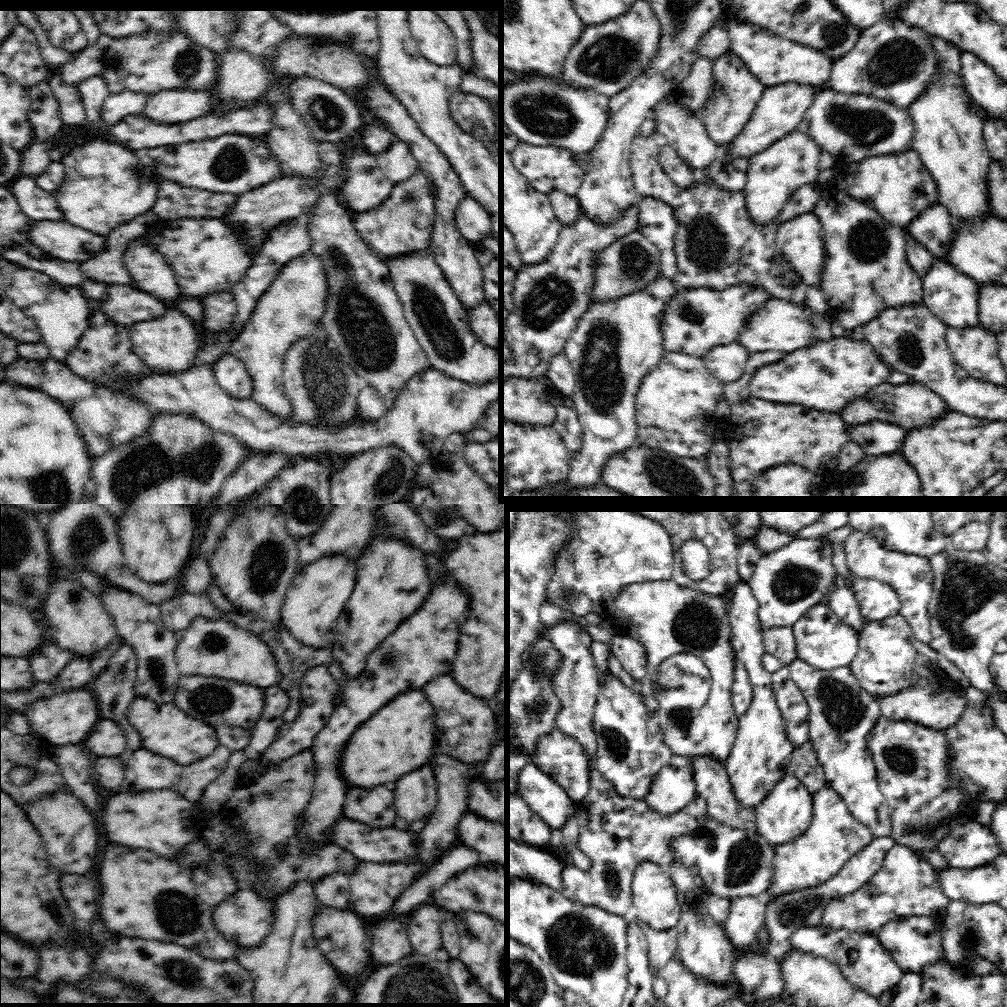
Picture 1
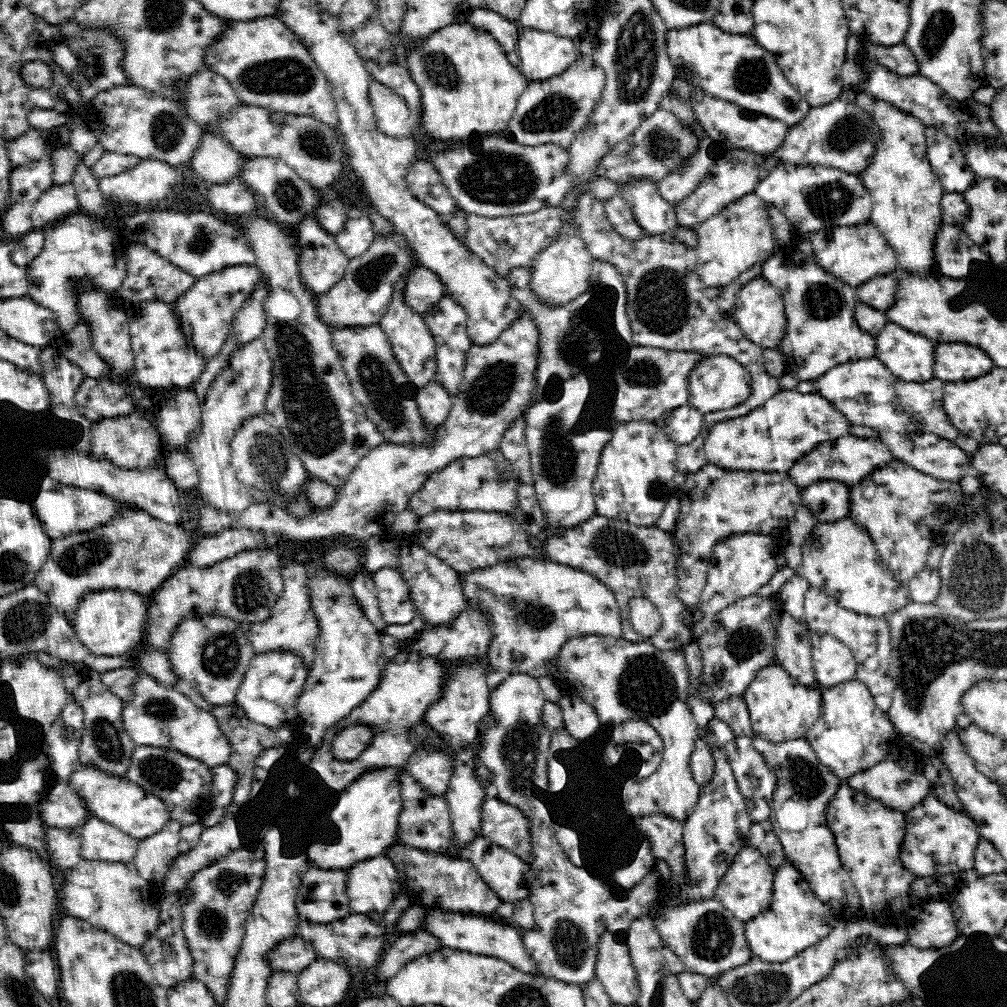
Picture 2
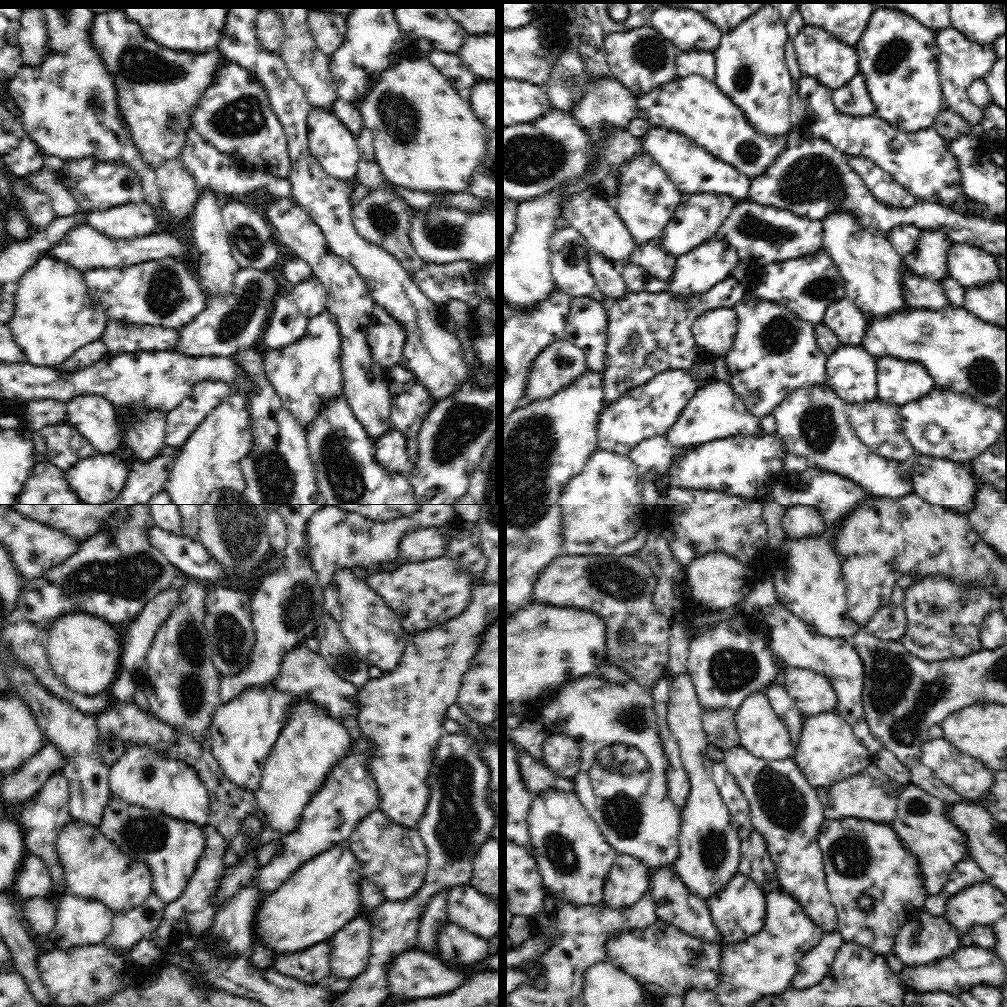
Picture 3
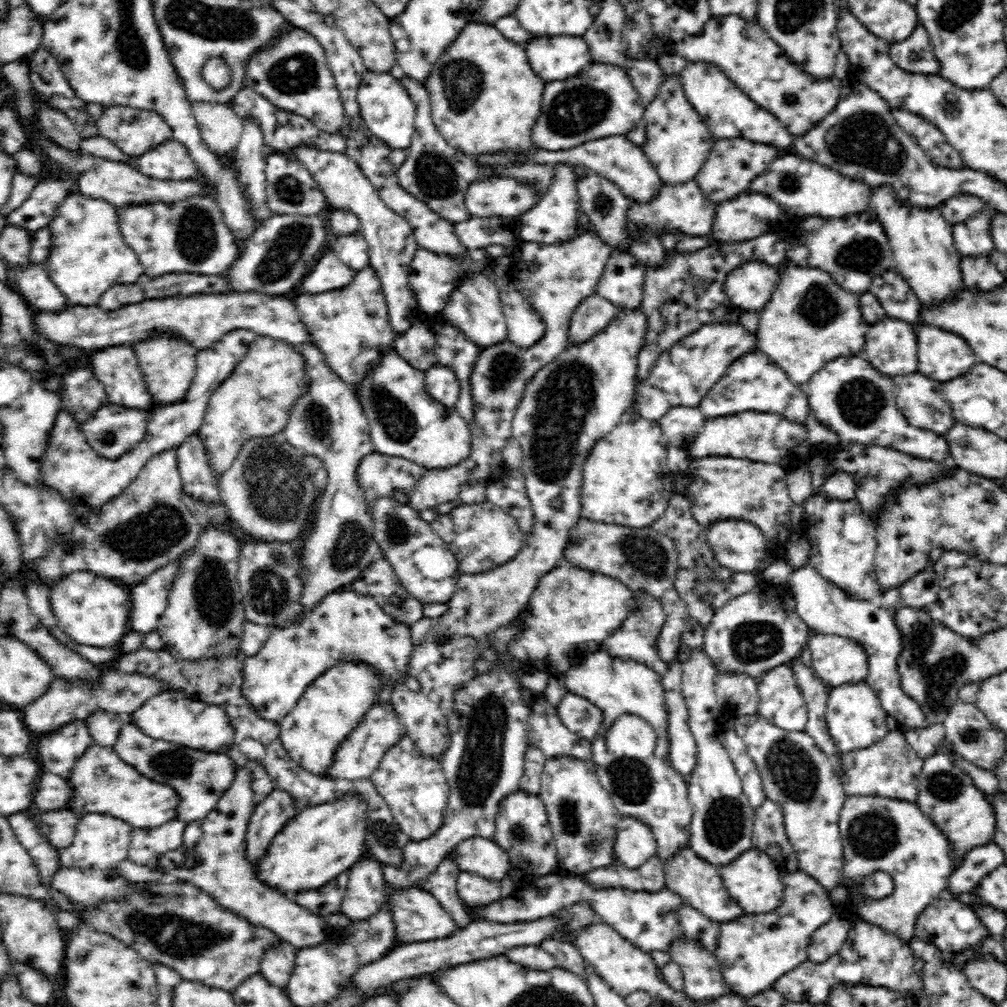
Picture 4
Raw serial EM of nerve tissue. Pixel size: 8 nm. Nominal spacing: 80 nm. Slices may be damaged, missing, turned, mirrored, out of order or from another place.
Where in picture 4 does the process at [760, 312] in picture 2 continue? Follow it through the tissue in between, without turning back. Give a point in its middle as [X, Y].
[750, 288]

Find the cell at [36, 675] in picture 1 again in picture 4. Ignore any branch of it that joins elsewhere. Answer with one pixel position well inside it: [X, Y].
[6, 735]

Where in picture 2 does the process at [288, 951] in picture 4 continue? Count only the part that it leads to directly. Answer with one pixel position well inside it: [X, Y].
[283, 993]

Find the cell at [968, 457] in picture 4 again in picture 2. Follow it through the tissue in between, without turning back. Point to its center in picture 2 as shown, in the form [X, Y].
[1002, 468]

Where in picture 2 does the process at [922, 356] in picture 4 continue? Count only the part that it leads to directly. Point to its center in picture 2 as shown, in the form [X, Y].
[953, 363]

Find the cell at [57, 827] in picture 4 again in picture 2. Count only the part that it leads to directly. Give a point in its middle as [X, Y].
[64, 847]

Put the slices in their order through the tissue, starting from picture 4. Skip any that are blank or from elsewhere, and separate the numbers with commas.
4, 3, 1, 2

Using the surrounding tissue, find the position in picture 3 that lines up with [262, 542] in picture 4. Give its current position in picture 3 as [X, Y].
[229, 588]

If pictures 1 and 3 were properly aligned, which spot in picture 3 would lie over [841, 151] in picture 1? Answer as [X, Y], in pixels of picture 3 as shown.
[757, 258]

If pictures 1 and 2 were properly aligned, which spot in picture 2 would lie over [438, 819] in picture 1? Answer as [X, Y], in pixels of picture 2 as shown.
[389, 908]

